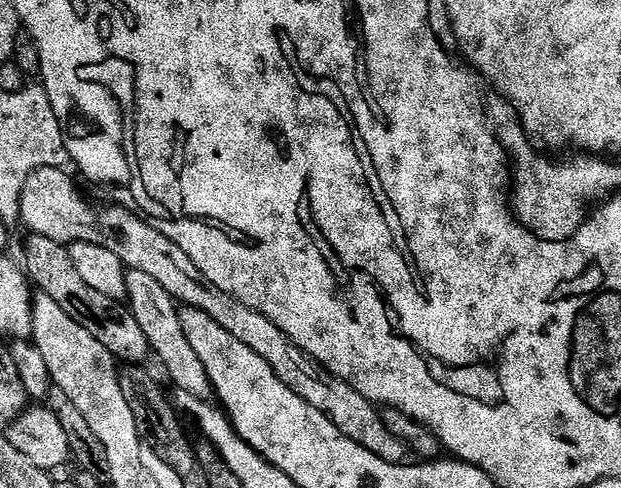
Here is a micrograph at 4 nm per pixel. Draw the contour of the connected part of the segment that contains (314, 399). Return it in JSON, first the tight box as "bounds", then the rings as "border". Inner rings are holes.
{"bounds":[19,168,408,464],"border":[[[42,168],[35,172],[19,203],[21,220],[27,223],[28,233],[53,238],[53,242],[64,246],[93,244],[113,250],[113,254],[117,254],[117,258],[121,258],[128,269],[157,278],[157,282],[161,282],[161,286],[165,286],[167,293],[180,305],[209,314],[217,323],[225,326],[229,334],[245,342],[249,350],[261,354],[261,358],[269,362],[277,378],[281,378],[289,390],[309,402],[309,406],[324,412],[343,433],[353,438],[353,442],[365,446],[377,454],[377,458],[385,458],[385,462],[401,464],[408,459],[408,444],[397,438],[389,426],[385,426],[376,405],[364,398],[349,382],[337,378],[326,366],[305,354],[305,350],[295,345],[272,320],[265,318],[265,314],[245,306],[245,302],[233,298],[233,294],[225,294],[225,290],[215,286],[197,268],[197,262],[193,262],[193,258],[189,258],[181,246],[177,246],[150,219],[127,208],[98,208],[90,204],[83,197],[82,190],[75,185],[74,178],[63,168]]]}

